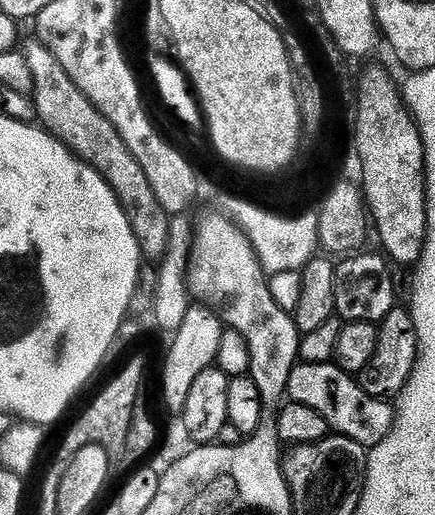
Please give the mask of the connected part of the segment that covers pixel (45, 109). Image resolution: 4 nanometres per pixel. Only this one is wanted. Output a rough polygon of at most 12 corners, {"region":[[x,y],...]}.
{"region":[[24,48],[37,123],[112,186],[143,257],[172,216],[52,50]]}

